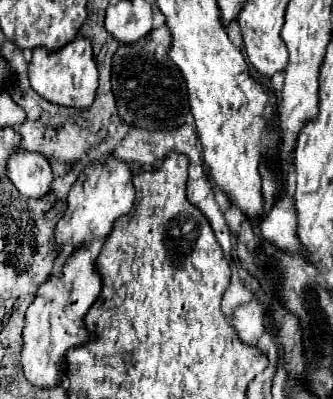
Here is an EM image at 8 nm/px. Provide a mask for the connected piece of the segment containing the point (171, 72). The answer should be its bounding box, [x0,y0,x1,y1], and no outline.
[112,25,190,129]

